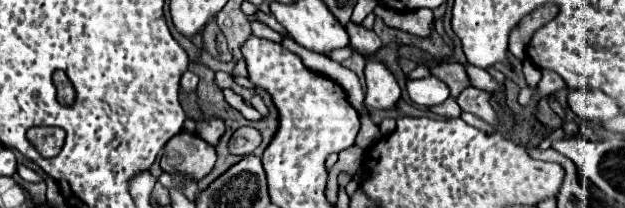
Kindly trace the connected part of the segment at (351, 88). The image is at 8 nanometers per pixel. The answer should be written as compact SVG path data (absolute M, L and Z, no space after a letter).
M283 37L283 45L285 45L289 51L297 53L297 55L303 59L303 65L307 65L309 69L317 69L319 73L323 73L323 75L331 77L335 83L339 83L339 85L343 87L343 91L347 93L347 99L351 101L351 105L353 105L359 113L365 111L365 109L363 109L363 97L365 97L365 93L363 93L363 87L361 87L361 83L359 83L359 77L357 77L353 71L349 71L349 69L345 69L343 65L331 61L329 57L323 57L321 53L311 53L309 49L303 49L303 47L297 45L293 39Z

